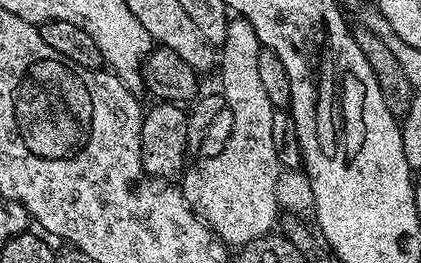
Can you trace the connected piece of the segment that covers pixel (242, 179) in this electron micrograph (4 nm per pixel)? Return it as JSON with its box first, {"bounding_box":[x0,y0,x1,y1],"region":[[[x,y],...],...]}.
{"bounding_box":[181,16,281,247],"region":[[[236,16],[228,20],[217,74],[219,73],[220,79],[223,80],[221,96],[227,100],[227,106],[233,115],[231,134],[214,157],[199,157],[196,165],[192,169],[190,166],[181,178],[183,197],[189,203],[189,207],[199,214],[199,219],[210,227],[211,232],[220,241],[231,247],[242,247],[253,239],[272,232],[276,228],[275,216],[278,215],[281,205],[281,199],[275,194],[281,166],[272,138],[273,115],[276,108],[269,103],[269,95],[265,95],[265,86],[261,84],[257,72],[257,55],[260,48],[257,31],[253,31],[253,27],[244,17]]]}

